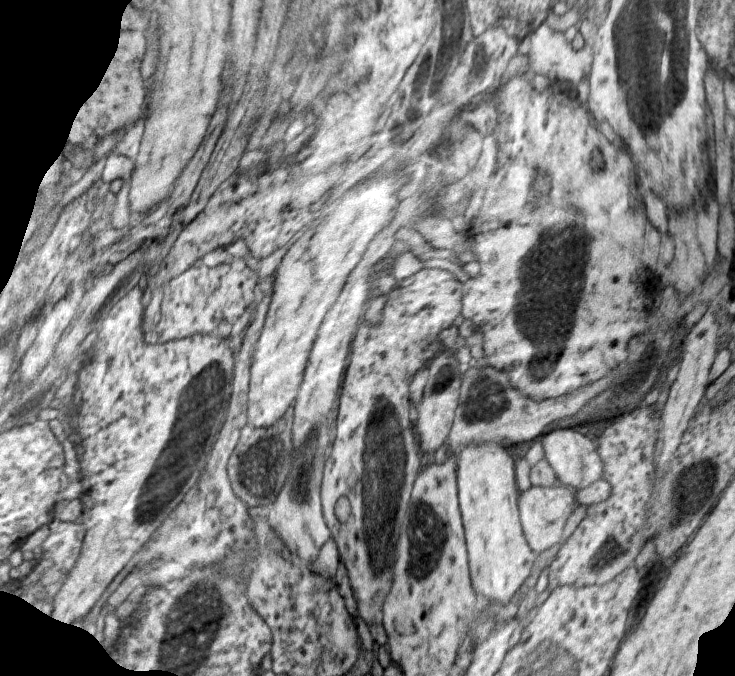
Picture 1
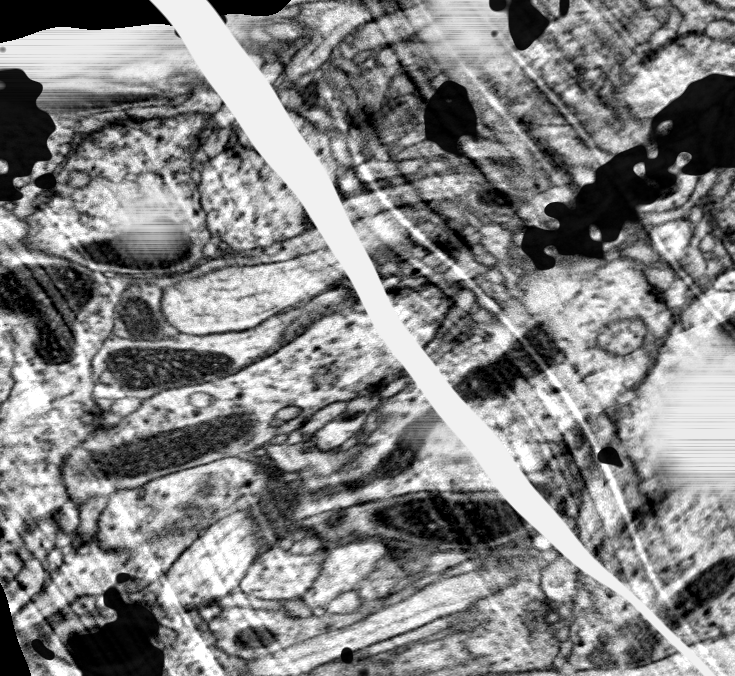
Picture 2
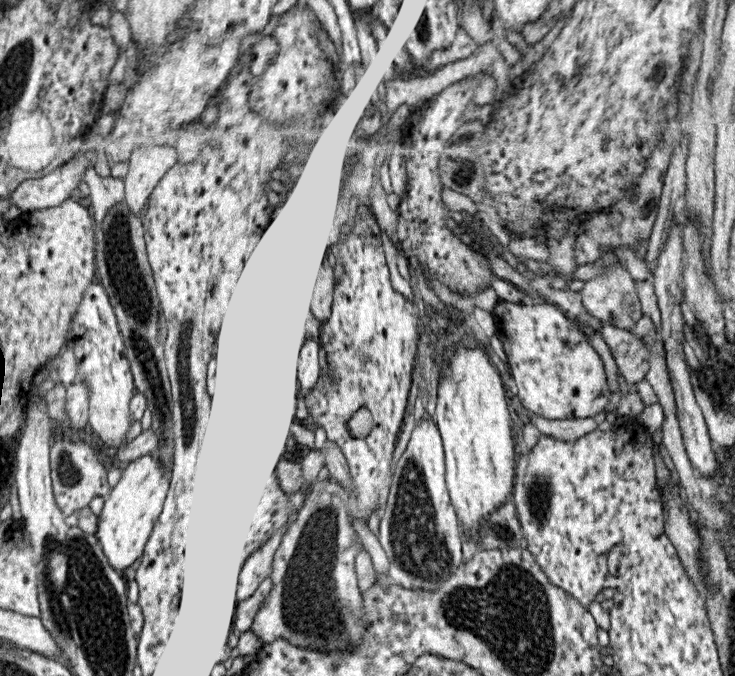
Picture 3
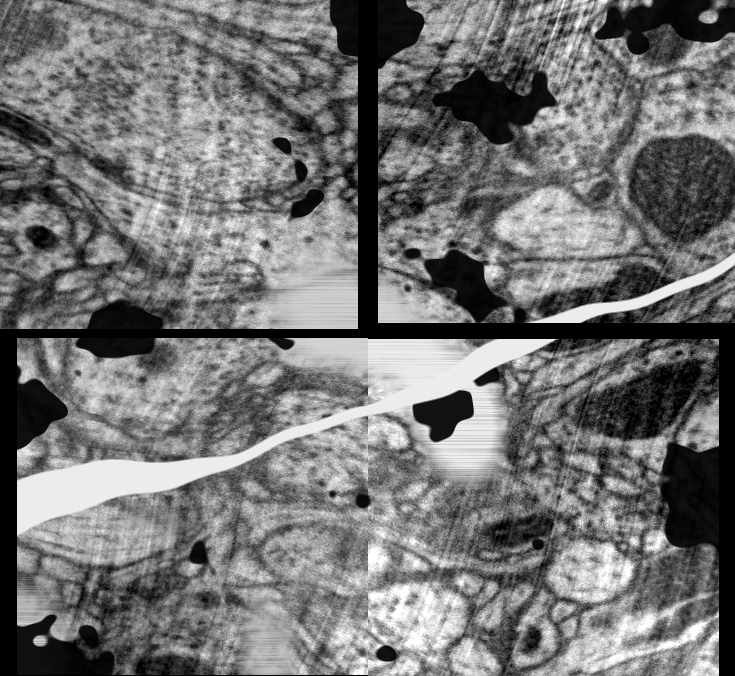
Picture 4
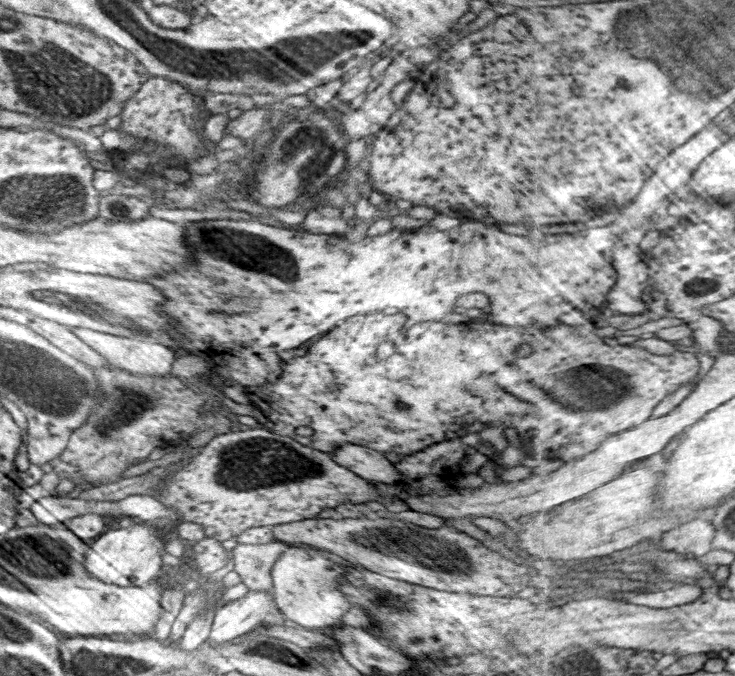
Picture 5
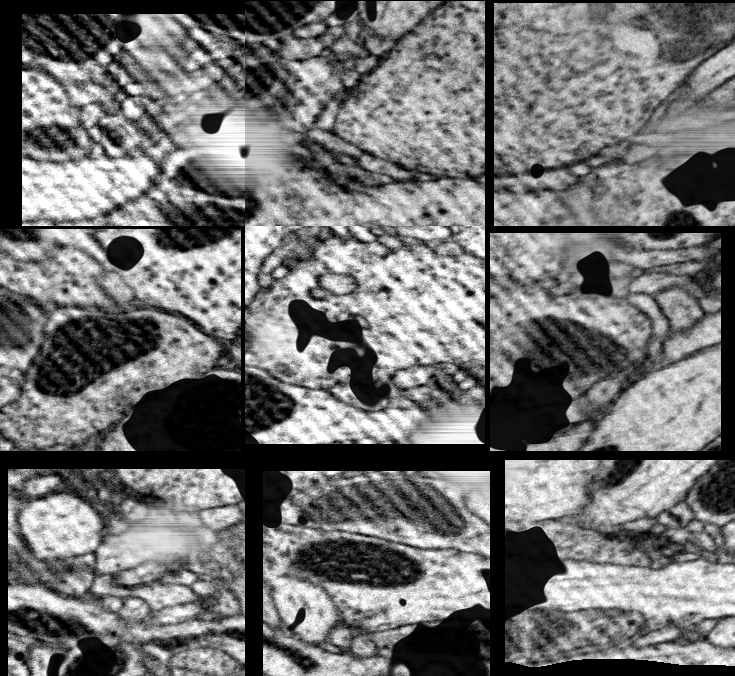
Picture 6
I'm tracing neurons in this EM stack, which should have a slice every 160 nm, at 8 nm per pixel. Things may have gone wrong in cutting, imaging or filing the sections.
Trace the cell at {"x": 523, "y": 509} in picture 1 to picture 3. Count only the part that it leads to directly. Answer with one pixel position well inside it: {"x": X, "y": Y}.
{"x": 101, "y": 359}

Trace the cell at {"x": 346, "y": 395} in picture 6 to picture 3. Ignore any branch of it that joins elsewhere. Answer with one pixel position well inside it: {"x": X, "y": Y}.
{"x": 307, "y": 362}

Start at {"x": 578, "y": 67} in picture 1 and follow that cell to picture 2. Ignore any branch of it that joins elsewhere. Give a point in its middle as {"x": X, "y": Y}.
{"x": 672, "y": 241}

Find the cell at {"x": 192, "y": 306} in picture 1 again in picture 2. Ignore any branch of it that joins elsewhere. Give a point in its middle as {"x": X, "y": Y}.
{"x": 248, "y": 206}

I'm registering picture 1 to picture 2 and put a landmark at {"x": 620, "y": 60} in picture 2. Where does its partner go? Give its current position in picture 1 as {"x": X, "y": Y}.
{"x": 374, "y": 25}

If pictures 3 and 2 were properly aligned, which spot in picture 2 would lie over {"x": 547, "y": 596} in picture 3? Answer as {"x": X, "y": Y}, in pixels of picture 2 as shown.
{"x": 62, "y": 258}

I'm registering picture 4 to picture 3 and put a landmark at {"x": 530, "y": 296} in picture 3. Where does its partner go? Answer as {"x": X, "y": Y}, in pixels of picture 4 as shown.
{"x": 341, "y": 158}

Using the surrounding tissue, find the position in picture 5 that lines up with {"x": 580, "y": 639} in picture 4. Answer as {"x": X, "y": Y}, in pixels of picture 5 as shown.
{"x": 166, "y": 600}

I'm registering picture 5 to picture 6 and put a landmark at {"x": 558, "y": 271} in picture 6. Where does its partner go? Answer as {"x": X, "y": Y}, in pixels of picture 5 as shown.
{"x": 598, "y": 322}

